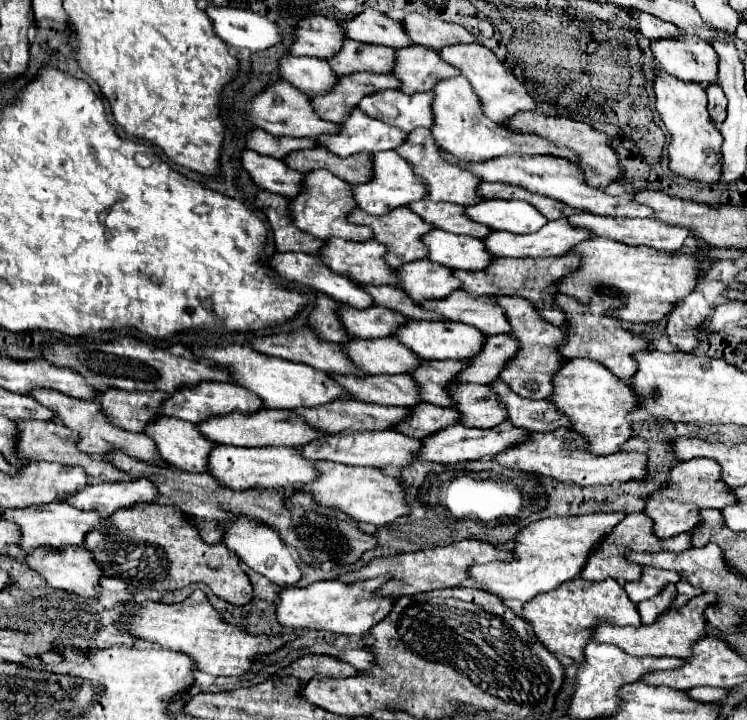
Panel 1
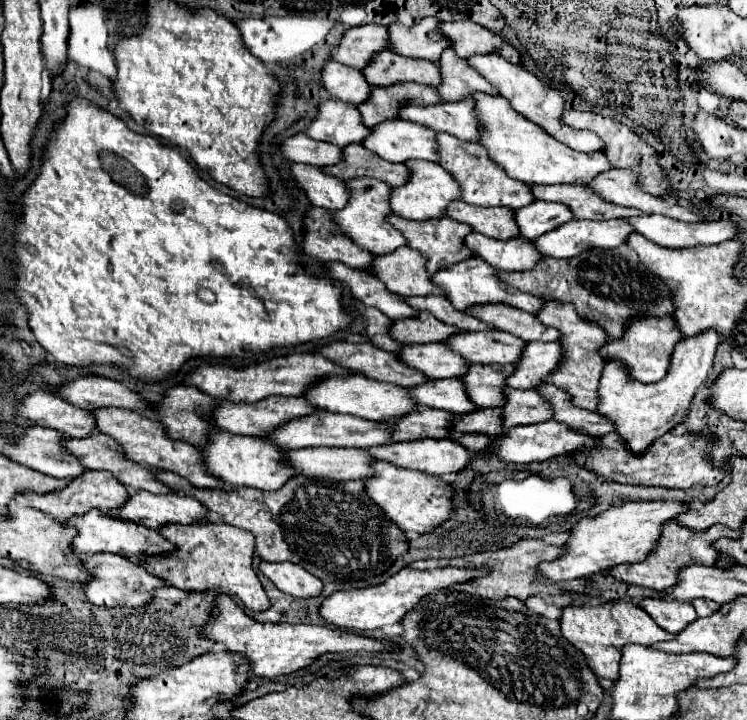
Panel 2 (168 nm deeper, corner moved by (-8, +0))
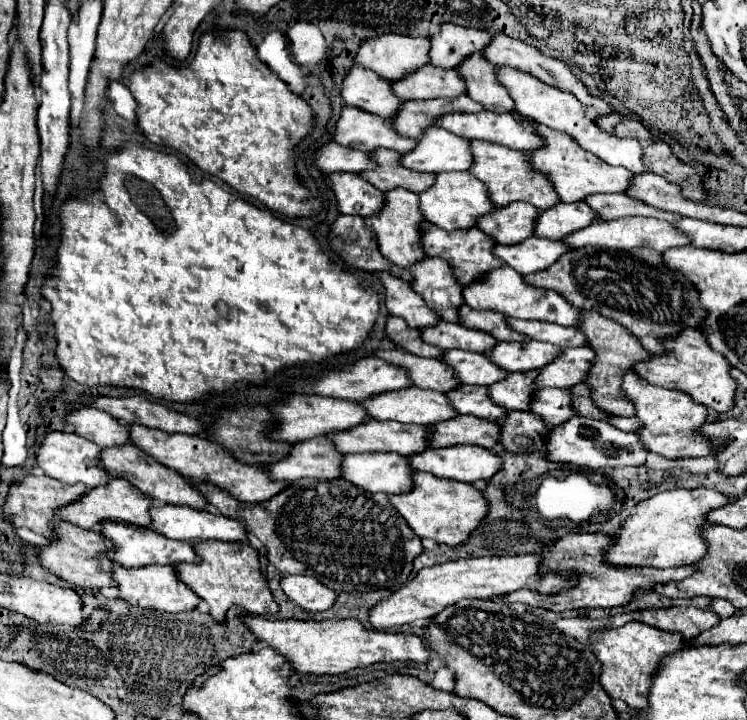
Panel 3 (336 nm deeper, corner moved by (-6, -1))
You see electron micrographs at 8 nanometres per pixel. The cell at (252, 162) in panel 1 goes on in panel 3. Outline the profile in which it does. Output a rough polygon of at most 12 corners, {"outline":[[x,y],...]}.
{"outline":[[323,174],[341,214],[371,216],[383,192],[357,174]]}

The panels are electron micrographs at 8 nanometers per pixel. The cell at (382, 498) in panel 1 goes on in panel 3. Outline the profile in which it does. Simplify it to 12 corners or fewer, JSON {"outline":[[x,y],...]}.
{"outline":[[413,472],[389,500],[419,538],[457,546],[487,514],[471,484]]}

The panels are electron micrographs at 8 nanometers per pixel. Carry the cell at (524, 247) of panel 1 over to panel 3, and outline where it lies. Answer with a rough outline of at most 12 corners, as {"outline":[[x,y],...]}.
{"outline":[[639,218],[593,222],[563,238],[569,250],[663,248],[689,240],[673,224]]}

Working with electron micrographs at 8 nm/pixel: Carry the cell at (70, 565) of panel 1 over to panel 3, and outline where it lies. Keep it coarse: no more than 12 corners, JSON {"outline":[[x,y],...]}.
{"outline":[[113,562],[117,598],[131,606],[183,612],[199,596],[171,566]]}

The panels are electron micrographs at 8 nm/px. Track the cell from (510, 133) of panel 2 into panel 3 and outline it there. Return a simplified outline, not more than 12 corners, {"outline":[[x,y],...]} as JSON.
{"outline":[[517,110],[535,124],[541,148],[525,156],[561,202],[625,192],[631,172],[609,166]]}

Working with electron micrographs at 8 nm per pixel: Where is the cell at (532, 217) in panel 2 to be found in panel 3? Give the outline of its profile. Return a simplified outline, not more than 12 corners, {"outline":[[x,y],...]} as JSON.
{"outline":[[559,202],[535,220],[535,236],[561,240],[595,220],[583,202]]}

